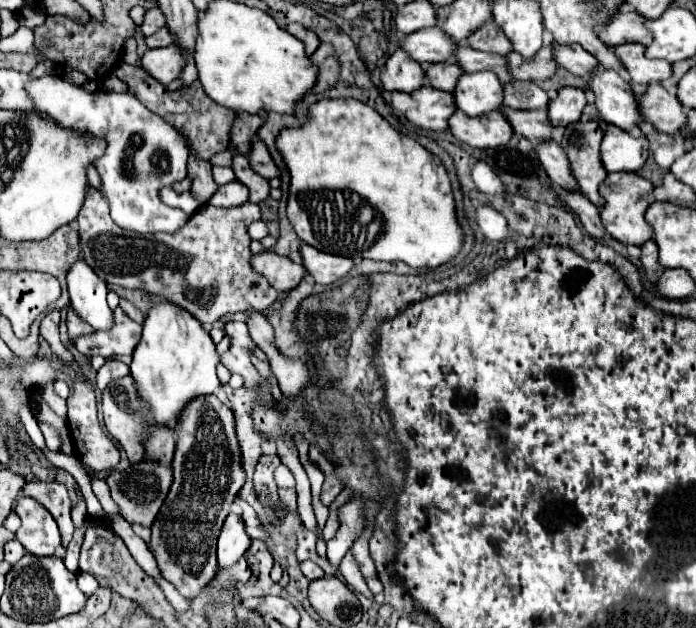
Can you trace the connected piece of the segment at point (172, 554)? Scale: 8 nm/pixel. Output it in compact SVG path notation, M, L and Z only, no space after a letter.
M196 397L180 415L176 425L176 453L172 461L174 483L152 523L150 549L162 577L186 599L198 597L216 577L216 539L232 501L244 485L240 449L234 433L232 411L216 397Z

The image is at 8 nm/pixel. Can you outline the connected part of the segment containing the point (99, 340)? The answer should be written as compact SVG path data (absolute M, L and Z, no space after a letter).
M116 307L114 309L114 325L108 331L94 331L84 335L84 339L73 341L78 353L92 355L114 355L114 353L134 353L136 345L142 337L142 325L130 321L126 313Z

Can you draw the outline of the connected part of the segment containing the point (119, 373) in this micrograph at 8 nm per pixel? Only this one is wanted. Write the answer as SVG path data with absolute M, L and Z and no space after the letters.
M116 359L107 360L105 364L98 369L96 387L102 391L102 389L106 389L106 385L108 385L112 379L118 379L118 377L125 377L127 375L130 375L128 365Z

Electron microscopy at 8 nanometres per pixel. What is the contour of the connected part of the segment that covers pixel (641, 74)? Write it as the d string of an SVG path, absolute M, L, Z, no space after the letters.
M628 43L614 47L616 57L622 61L630 75L630 87L636 95L644 93L646 85L652 81L662 81L672 75L672 65L662 59L648 59L644 55L644 45Z

